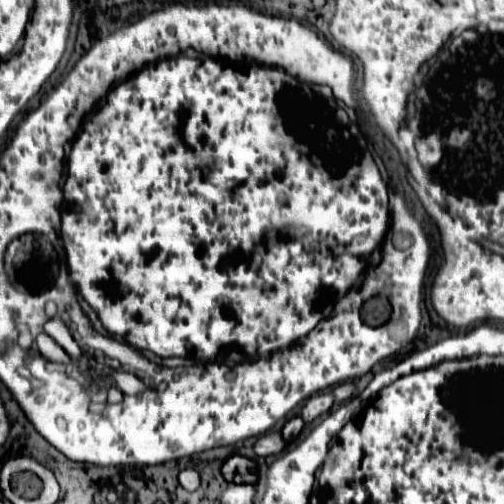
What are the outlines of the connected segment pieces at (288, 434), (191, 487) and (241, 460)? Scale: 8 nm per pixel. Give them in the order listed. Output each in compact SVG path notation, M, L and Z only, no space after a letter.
M301 417L289 419L289 421L285 423L285 427L283 427L283 437L285 437L285 441L287 441L287 443L293 441L293 439L301 433L301 429L303 429L303 419L301 419Z
M183 469L183 471L179 473L179 483L181 483L187 491L195 491L195 489L199 489L199 485L201 485L201 477L199 477L199 473L197 473L195 469Z
M233 455L223 463L223 475L229 483L251 483L255 485L257 475L257 463L243 455Z

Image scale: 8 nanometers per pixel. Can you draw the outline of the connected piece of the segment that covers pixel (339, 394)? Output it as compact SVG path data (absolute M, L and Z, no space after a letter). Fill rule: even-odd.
M351 381L341 383L341 385L337 385L337 387L333 389L333 395L335 395L335 401L337 401L337 403L349 401L349 399L353 397L353 393L355 393L355 385L353 385Z

